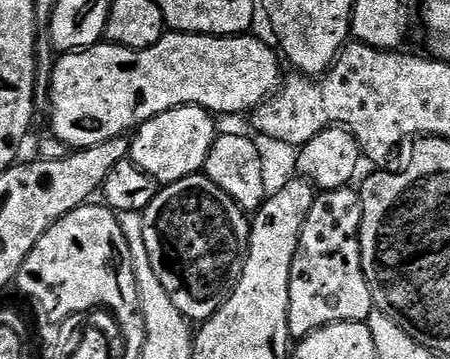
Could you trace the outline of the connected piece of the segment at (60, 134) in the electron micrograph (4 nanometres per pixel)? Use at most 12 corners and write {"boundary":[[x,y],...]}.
{"boundary":[[174,31],[56,57],[52,135],[76,150],[188,104],[248,113],[282,61],[253,34]]}

